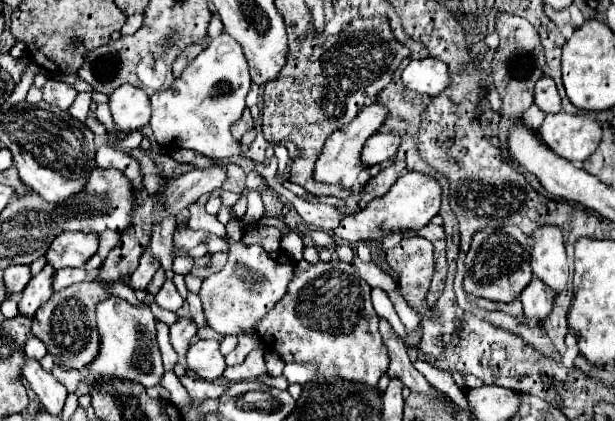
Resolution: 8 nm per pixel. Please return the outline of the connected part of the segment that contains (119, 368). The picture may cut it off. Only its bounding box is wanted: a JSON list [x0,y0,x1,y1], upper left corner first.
[84,296,164,390]

